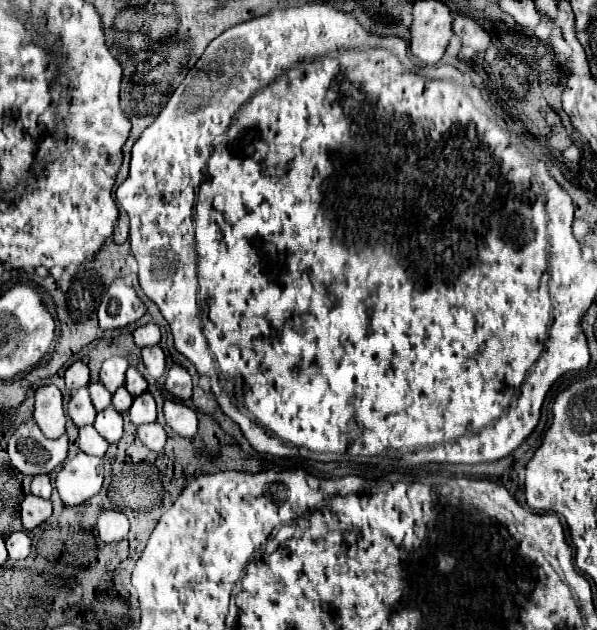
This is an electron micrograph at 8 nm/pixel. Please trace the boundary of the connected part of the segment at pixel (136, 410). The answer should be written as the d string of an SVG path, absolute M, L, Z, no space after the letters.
M144 391L142 395L134 397L134 403L132 403L128 413L130 413L132 423L136 423L136 425L156 421L156 401L154 401L152 393Z

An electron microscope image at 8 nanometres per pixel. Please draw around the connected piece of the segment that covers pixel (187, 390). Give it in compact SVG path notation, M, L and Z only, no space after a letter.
M172 365L166 377L166 389L172 397L188 401L192 397L192 377L182 365Z

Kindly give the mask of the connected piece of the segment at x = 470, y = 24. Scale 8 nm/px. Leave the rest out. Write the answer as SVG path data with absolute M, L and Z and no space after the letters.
M458 15L454 19L454 33L460 35L462 45L472 47L476 53L486 51L490 45L490 35L480 25L476 25L472 19L468 19L464 15Z

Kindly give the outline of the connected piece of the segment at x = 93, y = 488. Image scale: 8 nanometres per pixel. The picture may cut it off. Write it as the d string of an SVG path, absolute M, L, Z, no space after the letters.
M78 453L56 475L56 489L64 505L80 505L94 497L104 483L104 459Z

